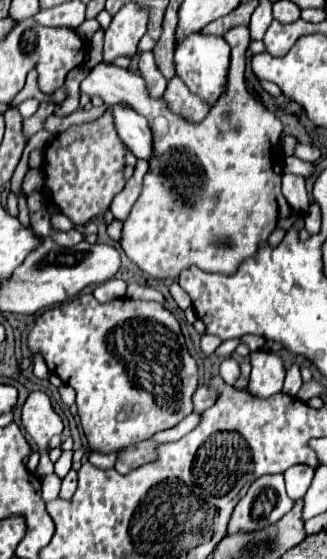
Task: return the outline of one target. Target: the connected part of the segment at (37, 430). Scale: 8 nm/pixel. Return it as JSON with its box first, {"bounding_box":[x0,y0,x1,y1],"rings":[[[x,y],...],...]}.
{"bounding_box":[23,391,63,473],"rings":[[[33,391],[23,405],[23,427],[39,447],[40,460],[35,473],[53,473],[53,463],[49,459],[49,441],[53,435],[63,431],[61,417],[53,411],[49,397],[43,391]]]}

